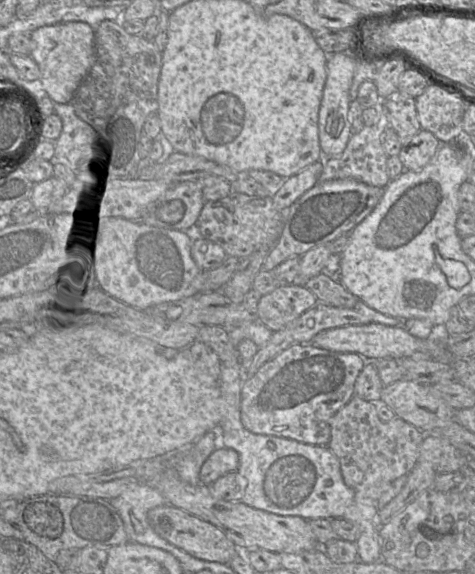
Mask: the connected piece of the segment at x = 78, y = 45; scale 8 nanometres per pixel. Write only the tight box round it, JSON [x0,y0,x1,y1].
[29,22,94,104]

